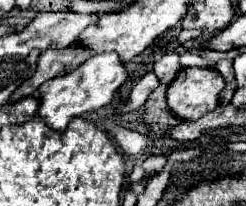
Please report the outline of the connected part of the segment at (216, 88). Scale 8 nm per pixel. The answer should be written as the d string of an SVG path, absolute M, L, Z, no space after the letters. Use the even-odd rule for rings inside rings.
M181 68L167 88L167 106L183 122L199 120L213 112L225 90L225 80L211 68Z

